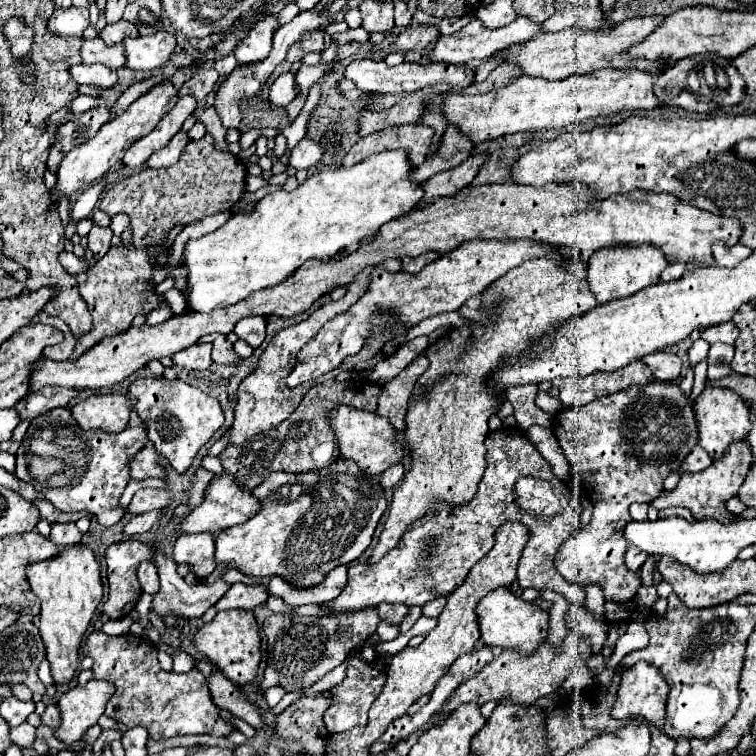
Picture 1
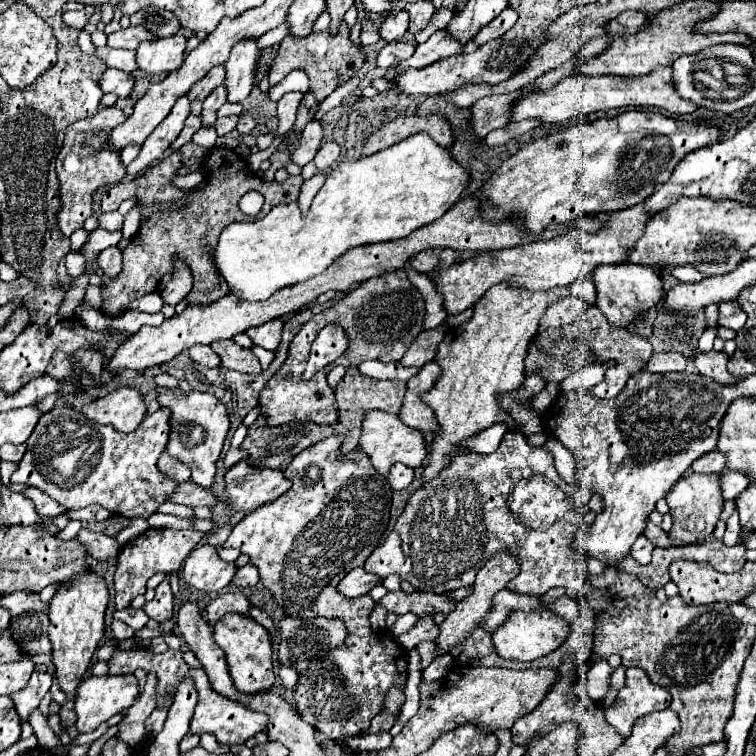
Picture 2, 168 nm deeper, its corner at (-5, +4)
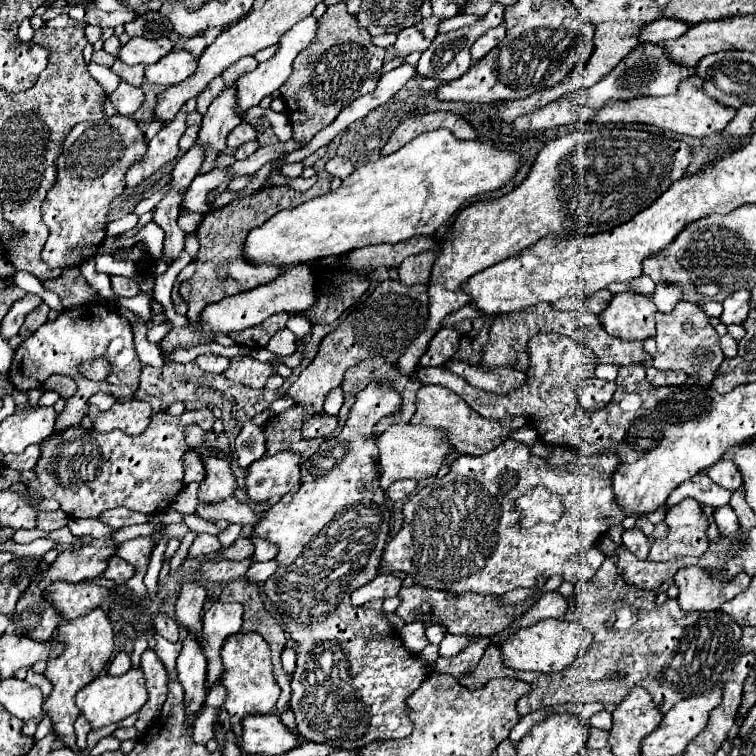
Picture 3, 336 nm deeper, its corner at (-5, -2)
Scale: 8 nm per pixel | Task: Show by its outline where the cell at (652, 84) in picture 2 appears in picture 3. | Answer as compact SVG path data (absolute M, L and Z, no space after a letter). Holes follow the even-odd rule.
M691 76L679 82L675 94L659 96L659 98L639 96L633 100L609 100L601 110L597 110L595 116L597 120L601 120L601 124L605 122L645 122L645 124L655 124L665 130L679 132L679 134L703 138L713 132L721 132L729 124L729 118L735 116L735 112L733 108L725 108L717 104L715 100L709 100L709 96L701 92L701 80Z

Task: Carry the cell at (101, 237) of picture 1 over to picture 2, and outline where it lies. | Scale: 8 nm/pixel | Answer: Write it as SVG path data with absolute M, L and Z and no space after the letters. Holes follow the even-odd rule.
M111 246L111 248L105 248L99 258L97 258L101 270L105 272L105 276L109 278L115 278L119 272L121 272L121 262L123 262L123 256L121 256L121 250L117 246Z

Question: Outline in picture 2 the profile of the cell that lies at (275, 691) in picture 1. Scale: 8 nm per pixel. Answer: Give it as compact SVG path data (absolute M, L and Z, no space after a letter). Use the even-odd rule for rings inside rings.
M281 666L281 668L279 668L279 678L281 678L281 682L283 682L285 688L295 688L299 674L297 674L297 670L293 670L291 666Z

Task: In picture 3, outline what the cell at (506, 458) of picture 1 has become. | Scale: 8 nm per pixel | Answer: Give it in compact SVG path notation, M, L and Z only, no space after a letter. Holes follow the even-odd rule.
M511 438L503 440L497 448L493 448L491 452L487 452L485 456L459 456L453 464L447 476L443 478L435 478L431 484L427 484L425 488L421 488L415 496L411 496L405 506L403 506L403 526L401 530L391 538L391 542L385 546L383 558L381 558L381 568L379 574L393 574L393 570L403 570L405 574L411 574L415 578L417 586L423 588L433 588L433 590L443 590L443 592L453 592L453 594L465 594L465 592L477 592L477 594L495 594L495 596L503 596L505 592L511 592L515 588L531 588L539 582L539 578L551 578L551 576L561 576L565 582L583 582L589 580L595 572L591 570L591 566L585 562L585 552L593 546L593 542L597 542L597 536L601 536L601 532L607 532L607 528L611 524L621 522L623 518L627 518L629 514L623 512L615 498L613 498L613 490L609 484L609 476L613 474L613 470L617 468L619 460L615 454L599 454L593 458L579 458L575 464L569 466L561 466L561 468L551 468L543 458L533 456L529 452L529 446L515 442Z

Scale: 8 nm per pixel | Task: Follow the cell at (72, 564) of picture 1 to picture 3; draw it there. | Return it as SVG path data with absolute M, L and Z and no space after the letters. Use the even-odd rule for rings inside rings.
M95 608L95 610L91 610L91 614L79 616L75 620L61 620L61 624L57 626L57 632L51 640L57 644L63 644L63 652L57 658L47 660L45 676L53 682L53 692L45 700L43 710L49 712L55 734L65 742L65 746L69 746L71 750L77 752L73 724L79 716L79 708L75 706L75 694L103 672L103 668L113 652L113 626L107 616L107 610Z

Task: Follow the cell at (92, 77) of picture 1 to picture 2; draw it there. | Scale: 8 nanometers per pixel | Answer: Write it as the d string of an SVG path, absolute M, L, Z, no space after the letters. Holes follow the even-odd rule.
M107 68L101 76L101 90L111 92L119 98L127 98L133 90L133 76L127 72L121 72L117 68Z

